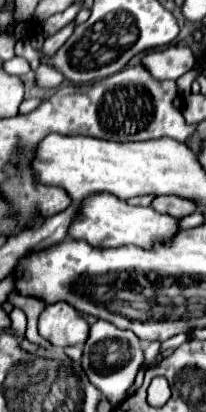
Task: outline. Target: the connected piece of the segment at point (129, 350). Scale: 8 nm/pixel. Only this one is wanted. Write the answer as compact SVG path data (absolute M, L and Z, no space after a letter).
M96 320L96 324L90 326L88 342L82 354L82 366L90 382L98 386L98 390L110 388L112 396L124 396L124 392L128 392L128 388L134 384L134 378L142 364L144 364L144 350L142 340L136 334L132 334L130 330L120 330L106 320Z

